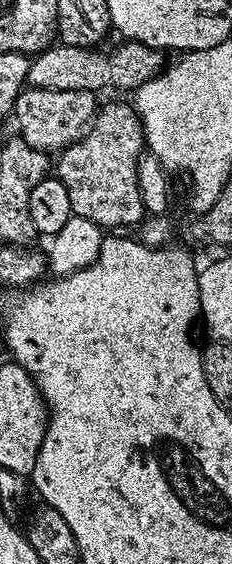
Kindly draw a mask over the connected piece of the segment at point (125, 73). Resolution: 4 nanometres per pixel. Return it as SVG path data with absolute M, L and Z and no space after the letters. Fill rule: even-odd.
M124 40L117 49L103 55L81 47L69 47L62 43L52 43L48 49L30 58L31 66L27 72L26 84L32 89L53 91L85 91L101 93L105 87L134 91L149 79L162 72L165 65L164 54L147 44Z

